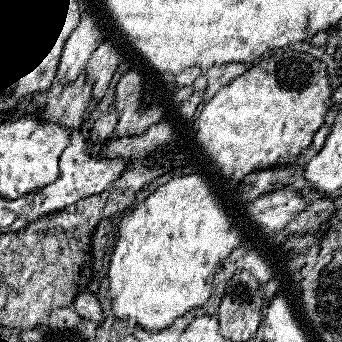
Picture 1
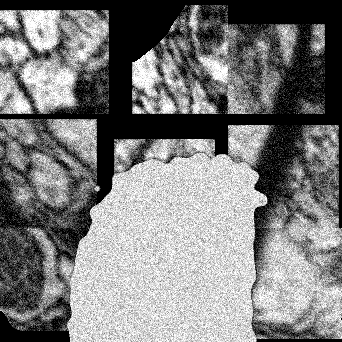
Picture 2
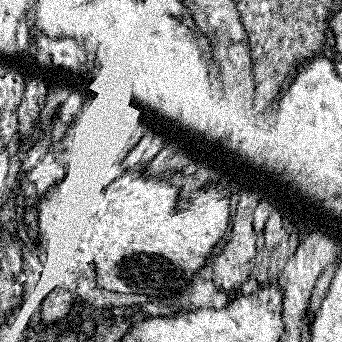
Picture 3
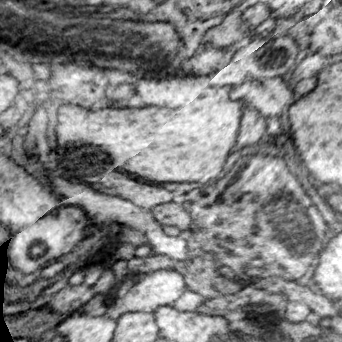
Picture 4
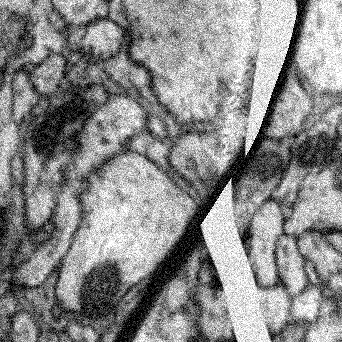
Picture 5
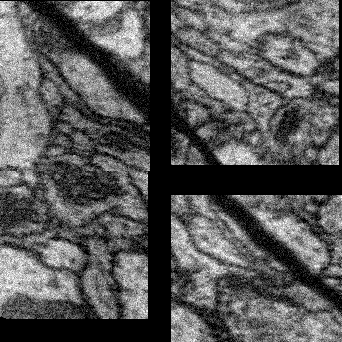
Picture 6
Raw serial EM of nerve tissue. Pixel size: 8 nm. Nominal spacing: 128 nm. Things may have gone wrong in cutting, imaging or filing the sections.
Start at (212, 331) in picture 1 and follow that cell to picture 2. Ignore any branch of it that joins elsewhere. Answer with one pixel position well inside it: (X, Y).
(314, 230)

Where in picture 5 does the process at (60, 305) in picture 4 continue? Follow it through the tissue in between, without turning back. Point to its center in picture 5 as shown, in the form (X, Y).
(179, 331)

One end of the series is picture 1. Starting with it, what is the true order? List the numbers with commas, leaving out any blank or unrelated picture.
1, 6, 3, 2, 5, 4

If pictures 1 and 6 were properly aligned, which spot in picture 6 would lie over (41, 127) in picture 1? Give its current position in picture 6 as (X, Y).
(111, 279)

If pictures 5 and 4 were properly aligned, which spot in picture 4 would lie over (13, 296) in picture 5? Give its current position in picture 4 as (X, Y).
(27, 72)

